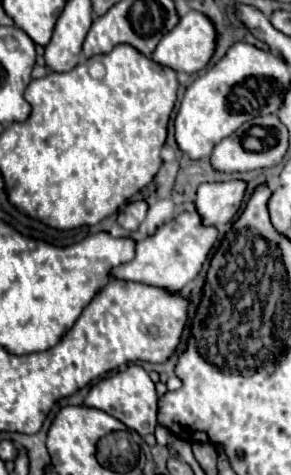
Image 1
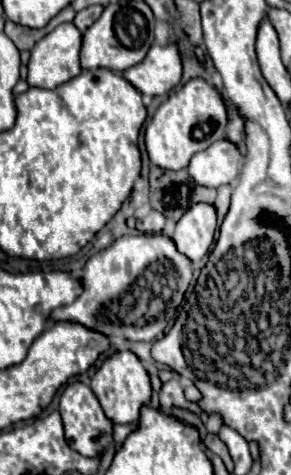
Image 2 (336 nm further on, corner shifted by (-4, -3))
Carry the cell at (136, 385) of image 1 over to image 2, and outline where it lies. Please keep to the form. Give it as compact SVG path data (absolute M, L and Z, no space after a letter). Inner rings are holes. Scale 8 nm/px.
M120 351L108 357L102 363L102 367L94 373L90 381L90 389L100 401L106 417L110 417L114 423L136 423L140 419L140 407L150 405L150 399L152 399L150 377L144 365L140 363L140 359L130 351Z

